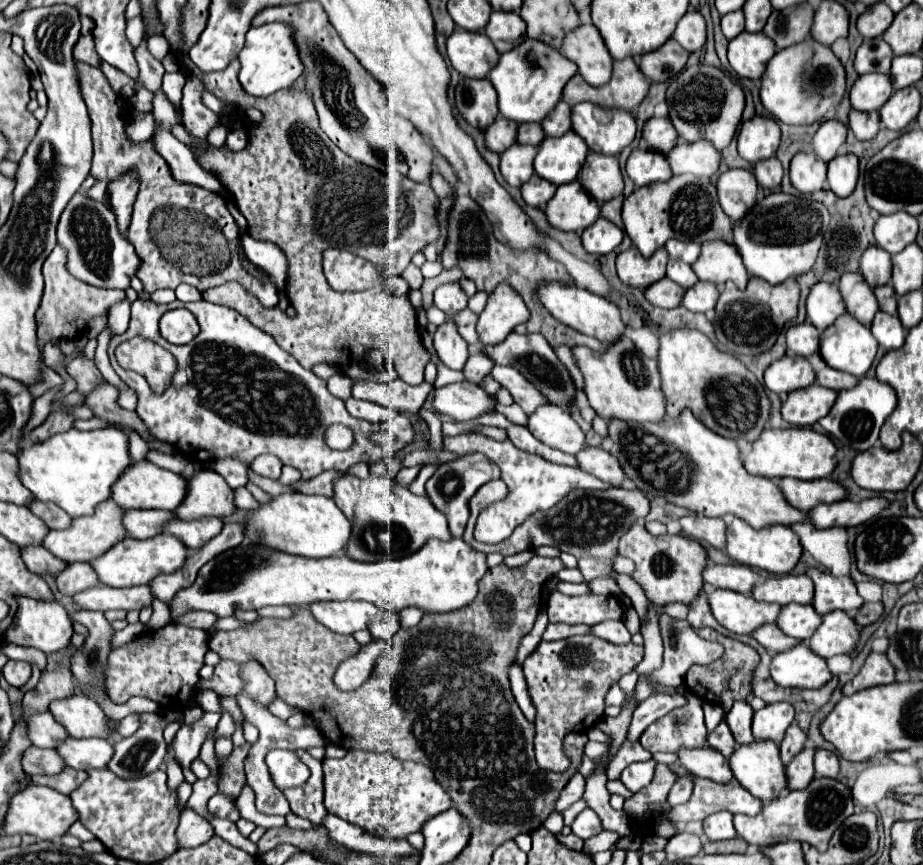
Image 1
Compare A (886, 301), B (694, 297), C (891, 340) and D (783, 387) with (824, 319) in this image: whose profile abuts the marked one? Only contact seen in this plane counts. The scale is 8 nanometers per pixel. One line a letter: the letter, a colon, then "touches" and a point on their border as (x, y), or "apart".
A: apart
B: apart
C: apart
D: apart

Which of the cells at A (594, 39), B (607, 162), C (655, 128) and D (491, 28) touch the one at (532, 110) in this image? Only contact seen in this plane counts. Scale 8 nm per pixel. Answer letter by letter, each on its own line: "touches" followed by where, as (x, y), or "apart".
A: touches (569, 59)
B: apart
C: apart
D: touches (514, 46)

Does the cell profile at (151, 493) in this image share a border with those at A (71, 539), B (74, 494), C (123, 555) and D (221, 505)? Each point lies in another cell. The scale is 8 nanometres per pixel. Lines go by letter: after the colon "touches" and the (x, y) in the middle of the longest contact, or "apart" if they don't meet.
A: touches (116, 503)
B: touches (118, 477)
C: apart
D: touches (183, 496)

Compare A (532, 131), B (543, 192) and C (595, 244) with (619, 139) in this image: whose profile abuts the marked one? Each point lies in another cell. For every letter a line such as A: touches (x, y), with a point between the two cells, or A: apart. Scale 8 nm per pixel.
A: apart
B: apart
C: apart

